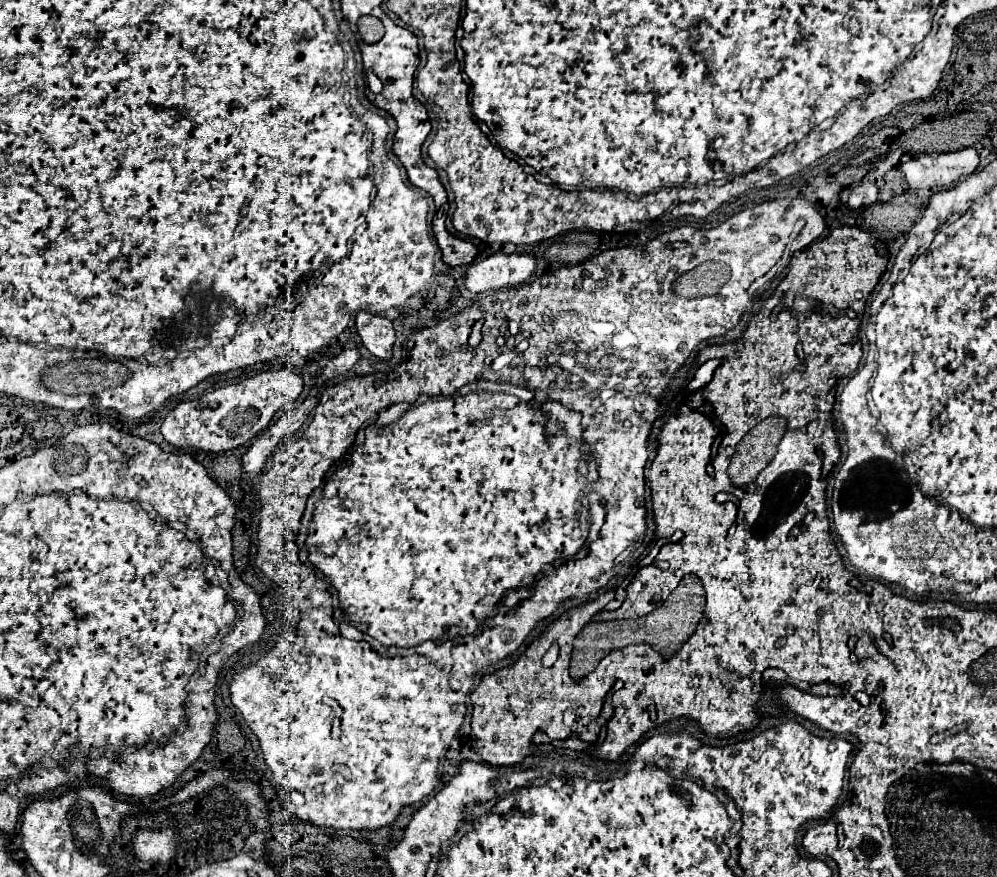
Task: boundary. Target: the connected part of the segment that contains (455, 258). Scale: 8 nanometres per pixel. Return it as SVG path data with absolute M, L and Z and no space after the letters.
M445 215L442 218L433 220L432 229L438 241L438 247L442 249L442 261L450 267L456 265L468 265L476 259L478 249L470 241L462 241L458 237L452 237L444 227Z

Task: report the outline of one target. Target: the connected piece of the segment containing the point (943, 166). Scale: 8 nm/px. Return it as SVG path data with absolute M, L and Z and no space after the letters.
M966 147L954 153L920 155L902 165L906 181L912 189L948 187L962 177L972 175L980 165L980 155L974 147Z

